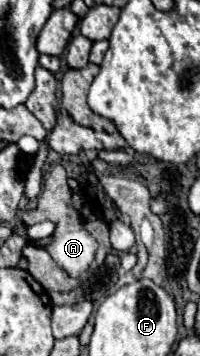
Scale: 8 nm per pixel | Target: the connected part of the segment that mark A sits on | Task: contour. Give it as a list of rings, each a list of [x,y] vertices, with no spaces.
[[[56,165],[56,167],[50,171],[50,175],[46,177],[46,183],[44,183],[44,191],[42,191],[42,195],[38,197],[36,207],[24,211],[22,221],[24,221],[24,225],[34,225],[34,223],[42,223],[42,221],[52,221],[52,223],[56,225],[52,241],[47,246],[38,247],[50,253],[50,257],[56,261],[56,265],[58,265],[60,269],[64,269],[70,277],[78,279],[82,273],[86,273],[86,269],[88,269],[90,263],[94,261],[98,243],[96,243],[96,239],[84,229],[84,219],[82,219],[82,215],[80,215],[80,213],[76,215],[76,209],[74,209],[74,205],[72,205],[72,189],[70,189],[68,183],[66,183],[66,171],[64,171],[62,165]]]

